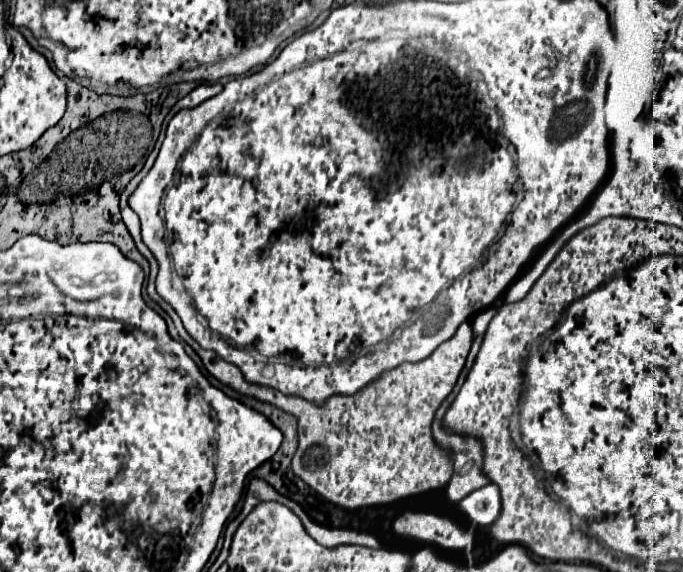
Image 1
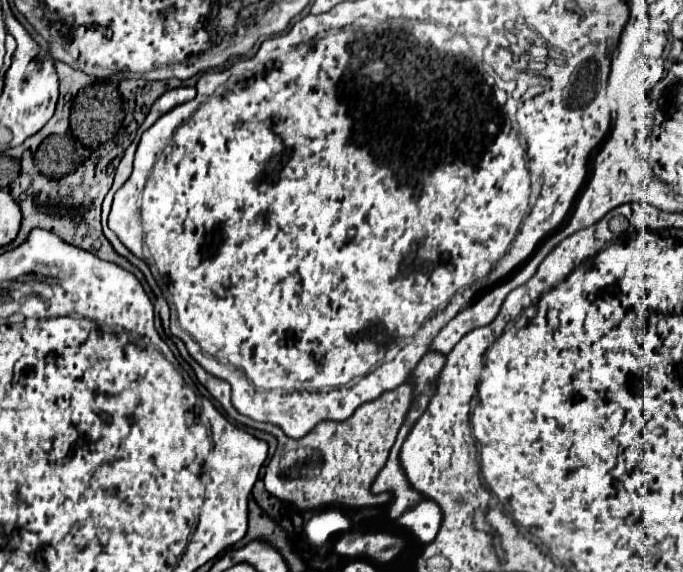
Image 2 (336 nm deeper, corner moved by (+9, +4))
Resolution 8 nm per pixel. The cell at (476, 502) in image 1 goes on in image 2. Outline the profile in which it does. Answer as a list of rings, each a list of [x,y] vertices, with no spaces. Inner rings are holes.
[[[419,502],[415,508],[407,510],[397,524],[411,530],[411,534],[427,544],[435,540],[435,534],[439,532],[439,522],[443,522],[443,512],[439,510],[439,506],[435,506],[435,502]]]

